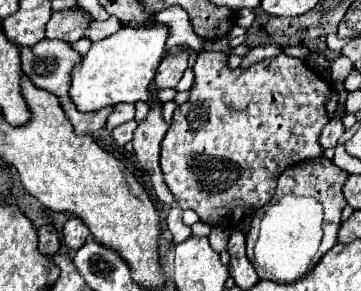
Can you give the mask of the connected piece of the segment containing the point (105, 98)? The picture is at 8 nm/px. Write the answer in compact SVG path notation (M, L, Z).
M157 23L155 27L121 27L117 33L97 41L83 55L81 63L71 71L69 97L73 105L83 113L95 113L103 107L117 103L145 101L151 105L147 85L155 77L155 71L165 53L167 27Z

